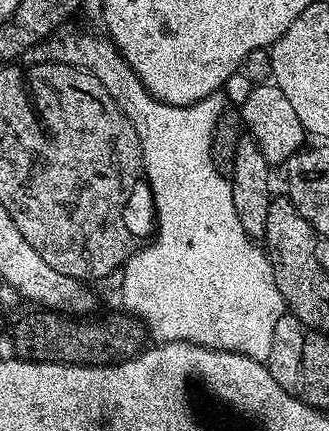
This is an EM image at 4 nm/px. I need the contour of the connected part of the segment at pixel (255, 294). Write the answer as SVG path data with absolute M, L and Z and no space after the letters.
M78 28L66 31L59 30L45 41L45 59L92 74L92 78L96 78L96 82L100 82L100 86L112 94L112 102L120 106L136 130L142 151L142 168L146 171L146 180L154 199L156 235L145 248L126 261L120 272L125 311L141 320L146 325L147 333L163 344L188 342L244 354L253 360L265 362L272 350L272 333L276 330L276 322L280 322L287 311L286 299L280 294L280 286L276 286L269 256L259 245L258 248L254 245L257 243L246 233L244 226L240 226L240 218L236 218L236 206L232 206L230 181L218 171L210 153L216 122L228 108L225 95L216 91L208 98L188 106L160 102L148 94L144 82L136 78L128 62L105 35L93 36Z

